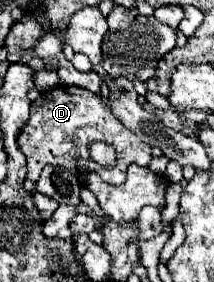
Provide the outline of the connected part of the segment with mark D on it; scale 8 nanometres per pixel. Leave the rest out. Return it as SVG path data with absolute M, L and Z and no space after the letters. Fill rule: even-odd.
M66 84L42 92L38 100L32 102L30 120L18 136L18 146L28 160L26 178L32 182L40 178L40 172L46 164L62 166L70 170L74 176L76 172L82 176L86 170L94 170L106 184L122 184L126 168L130 164L138 166L150 164L150 146L144 144L132 130L126 130L124 124L120 124L120 120L110 110L110 98L102 100L100 94L92 94L84 88L66 86ZM96 140L114 146L116 150L114 166L100 166L94 160L90 160L88 148Z

